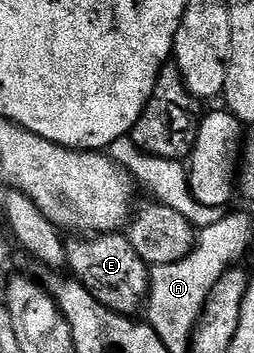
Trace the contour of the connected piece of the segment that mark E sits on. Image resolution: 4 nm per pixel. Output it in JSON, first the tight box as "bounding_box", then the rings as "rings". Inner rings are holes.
{"bounding_box":[66,233,151,316],"rings":[[[107,233],[93,237],[71,238],[66,244],[66,264],[69,274],[82,283],[84,289],[88,289],[88,293],[92,293],[92,297],[96,297],[96,301],[100,301],[109,311],[133,316],[143,308],[149,296],[151,268],[142,260],[140,253],[132,249],[129,238],[125,234]]]}

